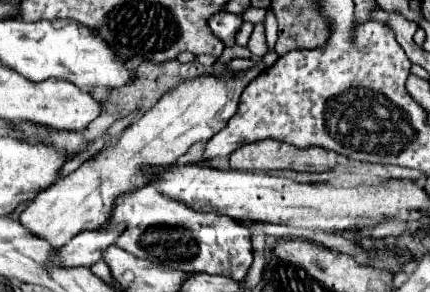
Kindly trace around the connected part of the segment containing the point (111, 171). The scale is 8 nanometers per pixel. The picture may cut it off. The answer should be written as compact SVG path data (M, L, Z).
M257 63L255 69L247 71L245 77L239 75L235 79L217 79L217 77L199 77L181 83L171 93L163 95L157 105L153 105L145 115L135 119L121 135L117 145L111 145L107 149L101 149L93 159L85 161L77 171L73 171L67 177L61 177L57 183L53 183L49 189L41 191L35 201L29 203L29 207L19 215L19 223L27 227L33 235L39 239L45 239L53 249L63 247L71 237L85 229L95 229L97 225L103 225L107 221L107 213L111 213L111 201L115 201L115 193L127 193L131 189L143 187L143 177L139 177L139 165L171 165L177 163L177 159L197 141L211 139L217 131L221 131L227 121L237 111L239 95L245 89L245 85L255 79L265 69L263 63Z

